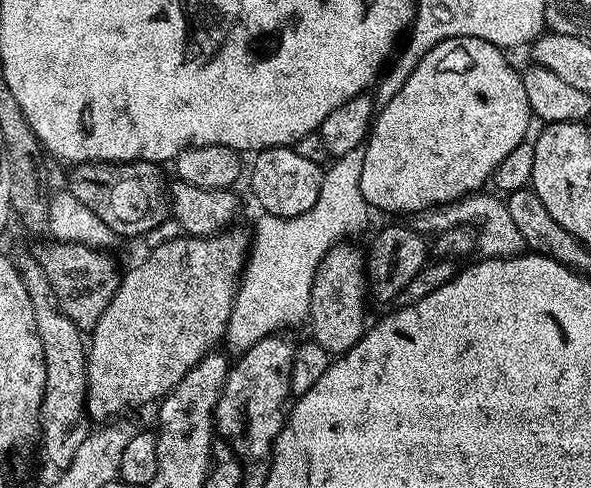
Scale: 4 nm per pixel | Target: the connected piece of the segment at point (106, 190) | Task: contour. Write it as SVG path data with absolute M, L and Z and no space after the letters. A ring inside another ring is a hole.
M157 163L79 165L72 170L75 172L71 175L69 190L73 197L77 197L77 201L81 201L85 209L93 209L93 213L97 213L97 217L101 217L101 221L109 225L109 229L116 237L123 235L146 237L153 229L157 229L157 225L161 225L161 221L168 219L171 210L169 183L168 180L163 180L163 170L164 168Z

